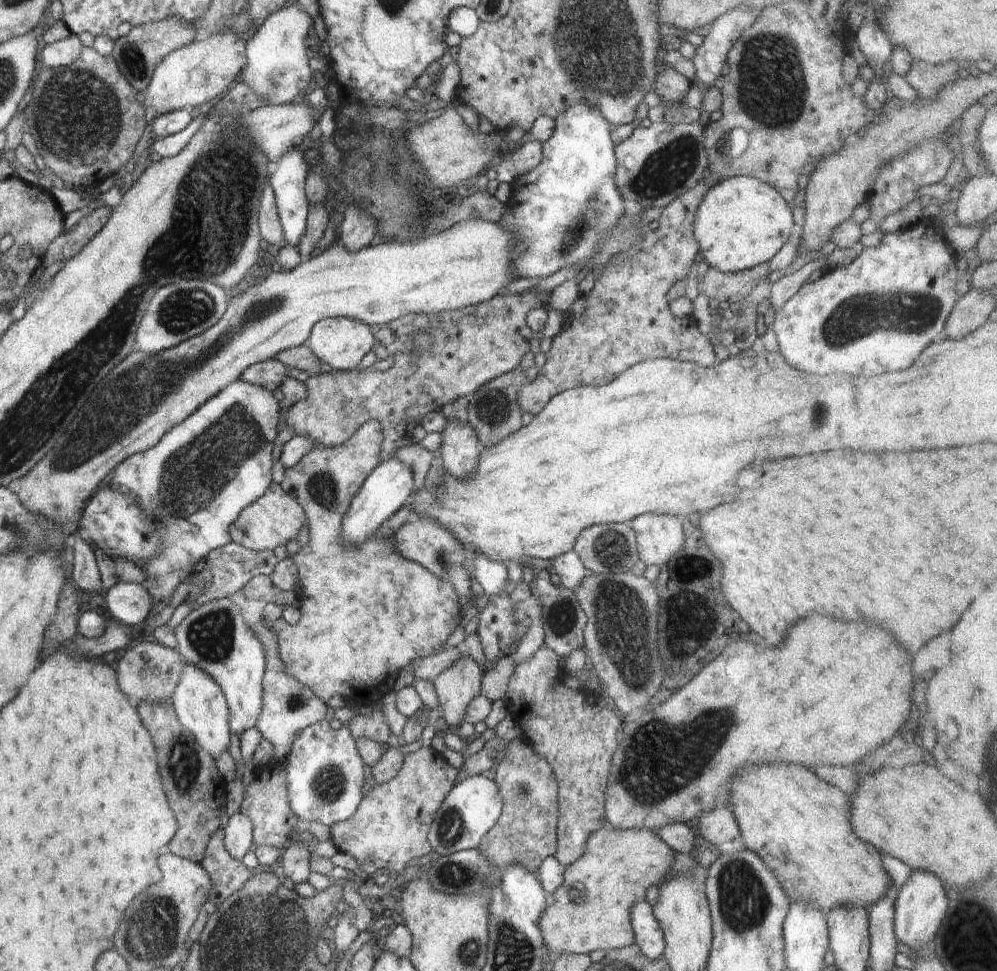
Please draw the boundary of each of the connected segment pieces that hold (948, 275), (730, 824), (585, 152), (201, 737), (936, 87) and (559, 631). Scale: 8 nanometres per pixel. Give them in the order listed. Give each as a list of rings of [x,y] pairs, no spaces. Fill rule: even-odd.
[[[923,220],[914,227],[906,228],[902,232],[884,233],[880,239],[880,244],[872,247],[865,247],[862,253],[845,267],[832,268],[824,276],[820,276],[814,282],[806,282],[804,286],[778,310],[775,312],[774,322],[770,323],[770,327],[774,330],[778,344],[780,345],[779,352],[784,356],[784,360],[796,368],[802,370],[806,374],[834,374],[834,372],[842,372],[842,374],[862,374],[862,376],[878,376],[880,372],[898,372],[904,368],[910,368],[916,358],[920,356],[920,352],[932,342],[932,340],[939,340],[943,336],[943,330],[946,326],[946,321],[952,307],[956,304],[959,297],[956,286],[962,278],[963,273],[956,269],[956,257],[946,248],[945,234],[942,227],[935,224],[932,220]]]
[[[715,807],[704,812],[700,817],[700,827],[697,832],[712,844],[721,845],[728,840],[741,836],[734,814],[728,808]]]
[[[572,102],[572,106],[570,106],[564,114],[560,114],[558,118],[555,118],[555,128],[552,136],[542,143],[542,162],[540,162],[534,170],[526,172],[524,176],[518,176],[510,185],[510,188],[512,188],[512,196],[510,196],[510,200],[506,202],[506,212],[502,214],[499,224],[504,230],[508,230],[508,232],[512,234],[512,238],[514,238],[516,242],[520,242],[520,244],[518,244],[520,248],[514,248],[514,250],[512,250],[512,266],[514,266],[514,270],[516,270],[516,279],[546,278],[546,276],[548,277],[554,274],[554,272],[561,268],[569,269],[572,275],[582,268],[589,255],[594,254],[594,248],[608,236],[608,230],[614,228],[614,224],[618,222],[618,218],[625,212],[624,204],[622,204],[624,199],[620,192],[618,192],[618,188],[616,188],[616,182],[614,182],[616,157],[614,154],[615,145],[610,138],[610,128],[610,122],[604,118],[604,114],[600,112],[598,106],[590,106],[590,104],[586,102]]]
[[[186,660],[181,661],[180,682],[172,694],[172,706],[180,724],[191,732],[194,740],[200,744],[200,748],[204,748],[215,759],[230,746],[228,705],[224,693],[214,682],[214,678],[208,676],[204,670],[196,668]]]
[[[913,60],[904,78],[914,88],[920,98],[930,100],[940,94],[940,90],[954,82],[958,76],[956,62],[942,62],[942,64],[928,64],[922,60]]]
[[[546,569],[539,570],[530,582],[531,594],[540,600],[542,606],[542,626],[544,642],[548,648],[556,651],[562,658],[567,657],[572,650],[581,648],[584,644],[583,630],[587,623],[587,616],[580,608],[575,592],[564,587],[556,586],[550,581],[550,573]]]

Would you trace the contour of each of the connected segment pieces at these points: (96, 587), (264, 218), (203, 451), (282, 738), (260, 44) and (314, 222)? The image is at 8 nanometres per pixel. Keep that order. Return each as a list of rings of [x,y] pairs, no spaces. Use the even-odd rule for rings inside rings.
[[[78,530],[74,532],[72,546],[74,549],[74,563],[72,577],[74,584],[83,590],[87,596],[90,593],[104,597],[100,571],[96,566],[93,550],[80,538]]]
[[[270,181],[266,182],[264,188],[262,188],[260,210],[258,210],[258,226],[262,239],[280,247],[286,245],[282,224],[280,224],[280,218],[278,218],[275,194],[272,186],[270,186]]]
[[[240,379],[234,380],[202,404],[194,414],[190,414],[182,424],[172,426],[172,430],[166,432],[156,446],[129,456],[118,466],[118,470],[114,470],[110,486],[130,494],[136,500],[142,516],[152,524],[154,532],[162,540],[143,569],[148,574],[143,586],[154,600],[168,601],[176,586],[193,574],[198,560],[228,544],[232,523],[236,522],[246,506],[268,490],[273,482],[272,449],[280,422],[281,407],[278,403],[270,390]]]
[[[263,621],[250,625],[250,630],[262,642],[266,658],[266,672],[264,672],[263,678],[262,710],[255,727],[260,731],[263,738],[270,740],[274,744],[273,761],[287,764],[290,750],[292,750],[292,744],[297,739],[297,732],[324,719],[327,705],[307,686],[304,686],[296,678],[292,678],[290,674],[284,672],[284,663],[280,662],[280,656],[278,656],[278,638],[276,638],[276,634],[268,626],[264,625]]]
[[[293,1],[282,10],[270,14],[255,35],[245,43],[246,66],[241,70],[238,80],[248,84],[252,92],[258,94],[267,105],[292,103],[300,90],[316,86],[313,70],[308,65],[305,43],[306,38],[313,35],[312,28],[312,16]]]
[[[322,204],[309,206],[308,222],[297,248],[302,262],[310,260],[314,256],[314,250],[324,236],[324,232],[328,226],[331,226],[330,220],[328,220],[329,215],[328,207],[322,206]]]

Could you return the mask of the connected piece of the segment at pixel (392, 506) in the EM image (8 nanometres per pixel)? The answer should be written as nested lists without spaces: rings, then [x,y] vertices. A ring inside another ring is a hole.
[[[394,456],[381,460],[352,498],[348,514],[342,520],[342,536],[346,540],[346,546],[356,548],[358,544],[364,544],[372,534],[376,534],[386,520],[391,520],[399,509],[404,510],[408,505],[406,501],[408,496],[413,493],[412,488],[414,488],[414,478],[410,466]]]

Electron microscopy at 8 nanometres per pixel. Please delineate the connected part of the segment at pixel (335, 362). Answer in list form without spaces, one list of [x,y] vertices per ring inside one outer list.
[[[334,317],[316,322],[305,345],[312,350],[318,360],[326,362],[333,371],[350,371],[360,364],[362,358],[373,347],[376,347],[375,342],[374,334],[367,324],[350,317]]]

